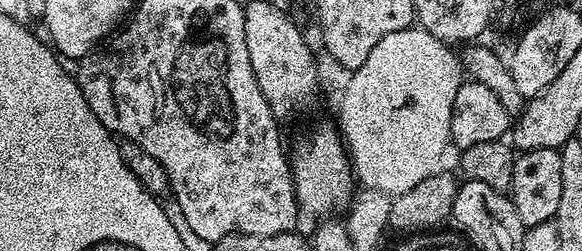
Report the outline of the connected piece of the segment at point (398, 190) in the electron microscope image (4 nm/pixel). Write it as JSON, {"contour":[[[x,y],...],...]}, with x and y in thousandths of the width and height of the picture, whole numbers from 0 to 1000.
{"contour":[[[708,104],[703,116],[691,116],[689,127],[672,127],[667,143],[658,143],[648,167],[627,247],[610,283],[598,299],[598,327],[589,359],[586,406],[582,414],[582,486],[579,502],[598,606],[598,633],[612,701],[612,721],[625,749],[641,761],[655,761],[674,781],[692,773],[703,761],[723,717],[735,713],[744,693],[756,689],[761,661],[761,622],[773,578],[777,406],[784,390],[784,359],[796,323],[792,259],[784,211],[766,171],[751,159],[741,131],[720,104]]]}

